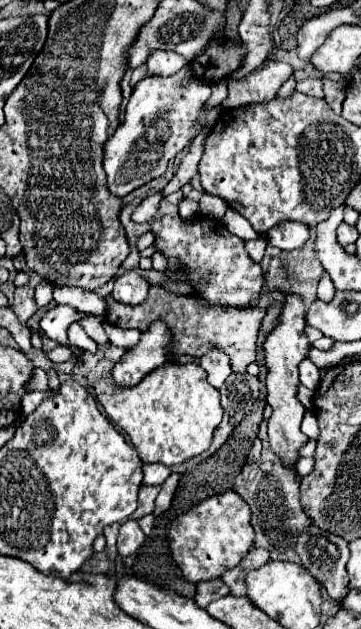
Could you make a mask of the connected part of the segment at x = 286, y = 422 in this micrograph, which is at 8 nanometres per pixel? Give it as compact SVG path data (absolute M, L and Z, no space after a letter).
M282 293L284 307L282 313L274 325L274 329L268 333L264 341L264 357L266 357L266 391L268 391L268 405L272 407L272 415L268 419L268 435L270 435L270 449L286 461L286 465L294 467L298 455L298 449L308 441L308 437L300 431L300 423L304 417L304 405L296 399L296 385L298 385L298 365L302 359L306 359L306 351L310 347L308 337L304 333L306 321L304 321L304 297L294 293Z

